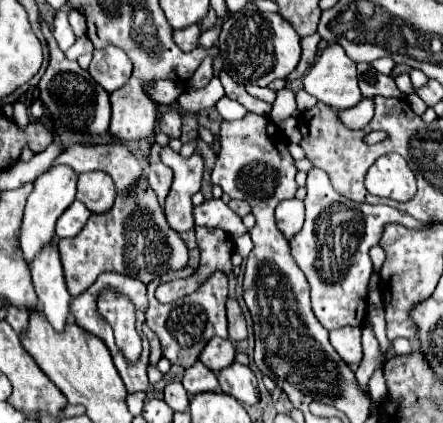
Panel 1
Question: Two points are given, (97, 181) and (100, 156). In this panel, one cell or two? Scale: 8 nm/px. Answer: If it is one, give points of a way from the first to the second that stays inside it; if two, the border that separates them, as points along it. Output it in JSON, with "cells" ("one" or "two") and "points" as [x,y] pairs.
{"cells":"two","points":[[79,175],[83,174],[84,172],[91,171],[107,172],[112,177],[112,180],[116,185],[117,193]]}

